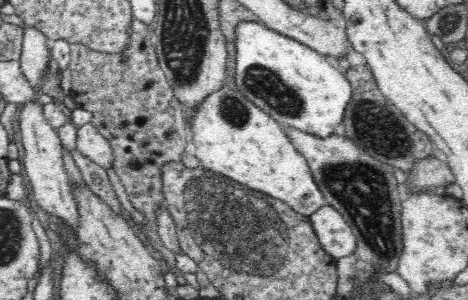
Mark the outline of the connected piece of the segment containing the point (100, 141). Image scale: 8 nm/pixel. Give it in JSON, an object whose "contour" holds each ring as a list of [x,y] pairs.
{"contour":[[[93,121],[76,129],[76,144],[79,153],[103,168],[113,166],[113,151],[107,139]]]}

